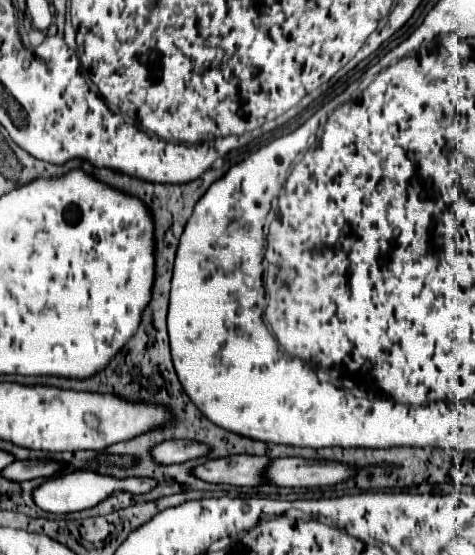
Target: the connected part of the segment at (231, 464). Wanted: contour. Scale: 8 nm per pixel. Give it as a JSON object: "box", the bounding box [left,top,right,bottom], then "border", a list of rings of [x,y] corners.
{"box":[192,456,270,486],"border":[[[226,456],[208,460],[192,470],[192,474],[210,484],[232,484],[232,486],[258,486],[262,484],[262,472],[270,458],[264,456]]]}

